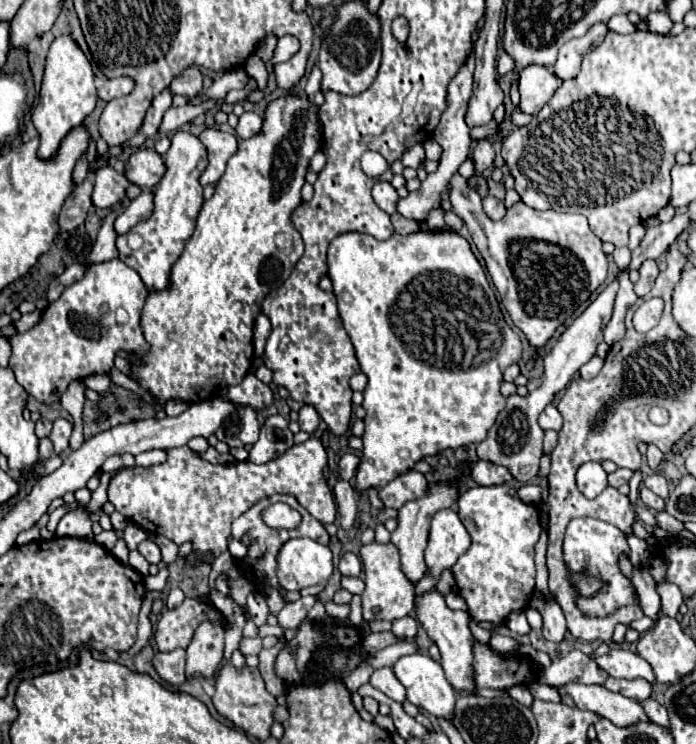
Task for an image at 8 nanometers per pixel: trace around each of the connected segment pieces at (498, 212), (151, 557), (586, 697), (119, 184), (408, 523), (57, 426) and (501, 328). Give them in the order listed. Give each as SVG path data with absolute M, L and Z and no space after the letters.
M487 196L485 200L483 200L483 210L487 212L487 216L491 218L491 220L501 220L503 216L505 216L505 206L503 206L503 202L501 200L497 200L497 198L493 198L493 196Z
M143 540L137 548L141 552L141 556L149 562L149 564L157 564L161 560L161 552L159 552L159 546L153 542L153 540Z
M569 682L559 690L563 696L561 700L563 704L573 704L579 710L595 712L611 720L619 728L637 724L639 720L647 720L647 714L643 712L643 706L637 700L609 692L603 686L597 686L597 684L585 686L585 684Z
M103 166L95 172L95 188L93 188L93 204L97 208L111 208L125 198L129 182L123 174L115 172L111 166Z
M435 482L427 488L425 496L421 496L419 500L411 500L407 502L397 516L397 528L391 534L391 542L399 548L401 554L401 566L405 576L411 582L417 582L423 574L425 574L425 562L423 562L423 552L427 546L427 534L429 534L429 524L431 524L431 516L443 508L451 508L459 498L459 486L455 486L453 482Z
M57 418L57 420L53 422L53 432L51 432L49 438L51 438L53 446L55 446L55 454L61 456L65 450L69 450L71 430L73 430L71 422L67 422L67 420L63 420L63 418Z
M345 232L331 240L329 252L327 252L327 266L329 266L329 276L333 282L333 292L335 292L337 304L339 304L339 316L353 342L361 372L369 380L367 388L363 390L363 396L365 396L363 408L367 412L367 418L365 418L365 434L361 438L363 440L363 458L361 458L359 470L355 474L355 488L359 492L363 492L371 486L381 488L381 486L389 484L395 476L409 472L415 466L415 462L419 462L423 456L433 456L445 448L459 448L465 444L477 444L477 442L485 440L489 428L497 420L497 414L505 408L505 398L499 392L501 382L503 382L503 370L521 358L521 340L503 320L495 292L489 286L481 264L473 256L469 242L465 238L461 238L457 232L415 232L409 236L393 234L387 240L375 240L373 236L361 234L361 232Z

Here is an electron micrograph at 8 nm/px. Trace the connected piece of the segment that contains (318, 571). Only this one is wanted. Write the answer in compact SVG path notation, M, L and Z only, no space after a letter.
M291 538L287 540L279 554L277 554L277 578L281 588L293 592L293 580L295 588L301 590L305 586L315 586L323 580L327 580L333 574L333 562L331 562L331 550L325 544L319 544L311 538Z

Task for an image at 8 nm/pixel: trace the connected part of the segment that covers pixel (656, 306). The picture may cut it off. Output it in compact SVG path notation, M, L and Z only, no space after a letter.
M651 298L635 311L633 317L634 328L638 332L648 332L654 328L663 313L664 302L660 298Z

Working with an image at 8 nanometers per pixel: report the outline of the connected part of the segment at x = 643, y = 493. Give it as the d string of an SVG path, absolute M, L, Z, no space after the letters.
M641 486L639 488L639 496L641 496L641 500L651 508L651 510L663 510L665 508L665 502L663 502L663 498L659 498L657 494L653 494L647 486Z

